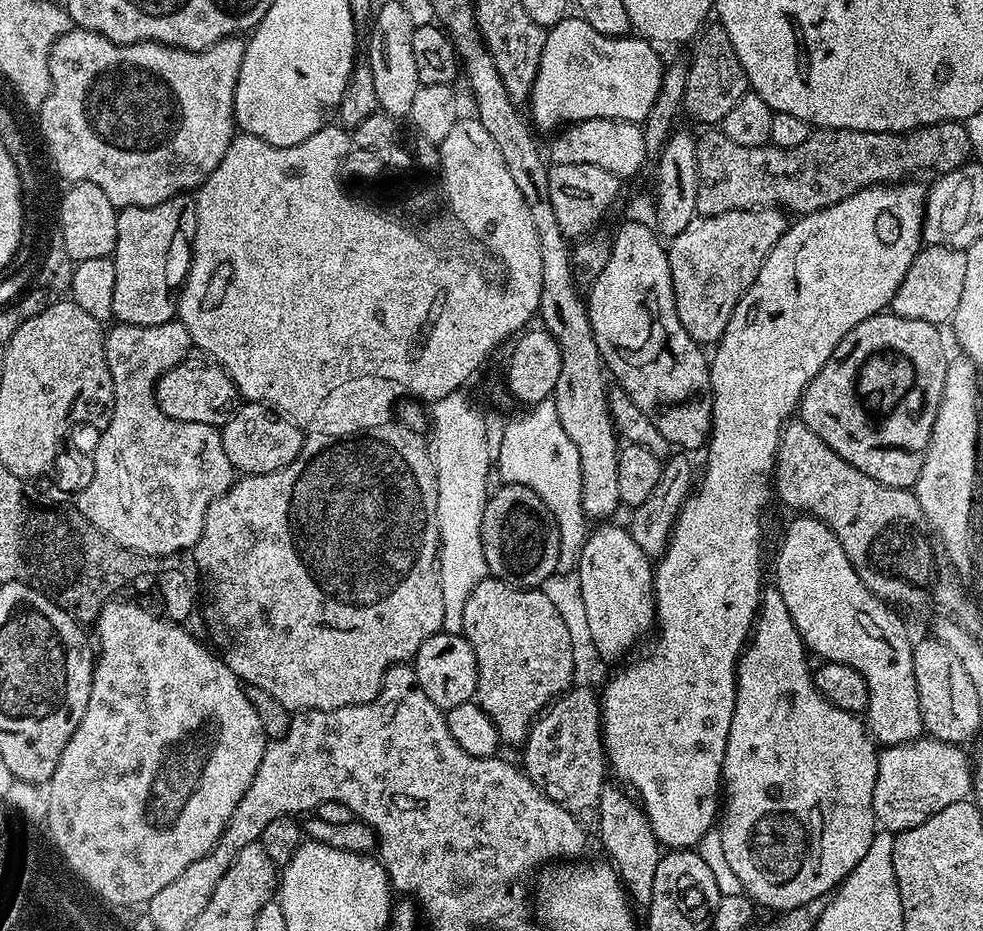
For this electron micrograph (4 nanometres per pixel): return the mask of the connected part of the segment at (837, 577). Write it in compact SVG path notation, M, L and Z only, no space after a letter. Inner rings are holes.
M796 514L793 515L793 517L793 520L784 528L784 537L780 540L780 550L776 554L776 580L774 580L774 587L782 594L782 602L786 602L786 610L790 610L790 618L794 622L798 634L804 639L805 648L808 649L813 657L821 656L819 658L821 661L854 666L854 670L858 670L858 674L862 674L862 678L866 678L866 684L868 686L866 727L877 745L908 744L911 740L921 739L922 733L924 732L924 718L922 716L922 710L920 709L920 703L918 702L918 686L914 682L914 654L912 653L914 640L913 637L908 637L908 632L904 629L903 622L900 621L899 614L901 613L897 611L895 607L889 606L883 600L879 600L878 597L865 586L862 578L858 578L854 566L850 566L850 558L846 558L846 550L842 550L838 538L829 530L826 524L823 524L817 516Z

